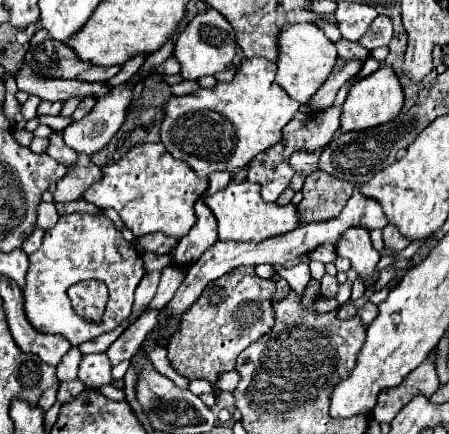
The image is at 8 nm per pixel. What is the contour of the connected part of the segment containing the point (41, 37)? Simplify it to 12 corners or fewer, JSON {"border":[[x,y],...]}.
{"border":[[45,28],[25,62],[43,78],[77,78],[91,68]]}

